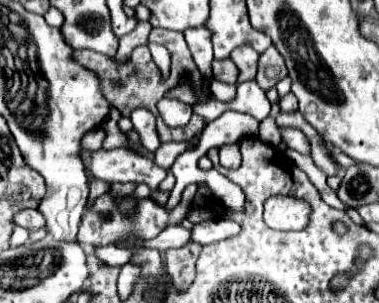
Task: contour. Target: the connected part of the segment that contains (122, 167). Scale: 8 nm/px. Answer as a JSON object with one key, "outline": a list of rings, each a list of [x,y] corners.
{"outline":[[[82,149],[82,161],[90,167],[96,179],[106,183],[144,183],[152,191],[166,177],[166,169],[158,167],[152,159],[146,159],[130,149],[98,149],[88,153]]]}

